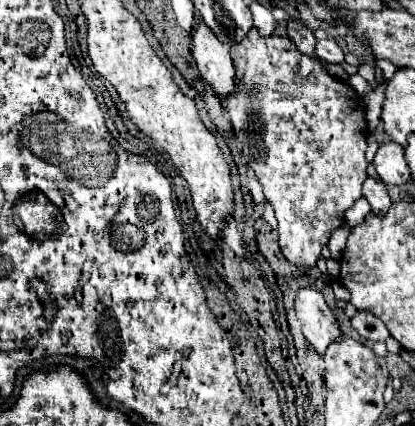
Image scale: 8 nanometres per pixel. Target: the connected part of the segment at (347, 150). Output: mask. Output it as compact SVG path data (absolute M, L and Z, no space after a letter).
M252 28L230 48L230 54L236 76L234 94L226 96L226 110L234 136L242 146L246 164L256 172L264 188L266 202L276 214L284 256L292 264L314 266L330 234L344 224L344 210L362 196L362 184L368 176L364 158L368 122L364 104L360 106L356 92L346 82L330 76L318 58L302 54L290 38L276 34L260 36L258 30Z

